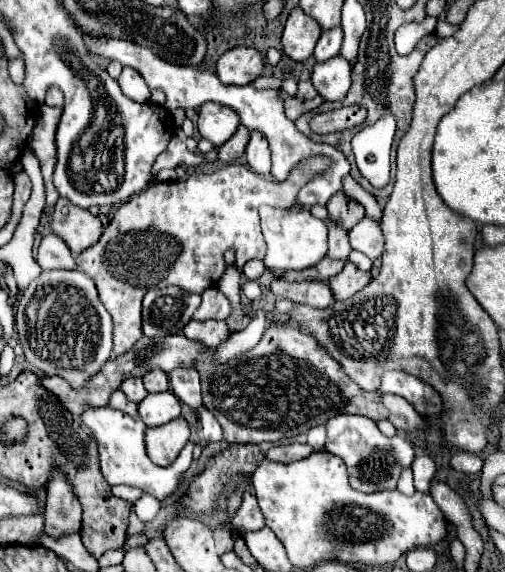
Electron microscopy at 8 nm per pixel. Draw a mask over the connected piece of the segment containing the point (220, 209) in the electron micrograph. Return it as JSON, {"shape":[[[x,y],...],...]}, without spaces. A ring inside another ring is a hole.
{"shape":[[[313,156],[303,164],[299,164],[291,172],[289,180],[275,182],[251,172],[241,164],[231,164],[211,174],[189,174],[185,180],[155,182],[147,190],[133,196],[129,202],[121,204],[115,210],[115,216],[105,228],[99,242],[77,256],[77,268],[95,280],[101,302],[113,316],[113,356],[121,356],[129,352],[129,348],[133,348],[133,344],[143,338],[141,300],[147,290],[179,286],[185,292],[201,294],[205,288],[217,286],[219,278],[227,270],[227,264],[223,260],[223,252],[227,248],[239,248],[235,258],[237,268],[241,268],[247,260],[253,258],[263,260],[267,252],[267,244],[263,240],[261,226],[259,226],[259,206],[275,206],[275,208],[295,206],[297,194],[303,188],[303,184],[315,174],[323,172],[327,166],[329,160],[325,156]]]}

